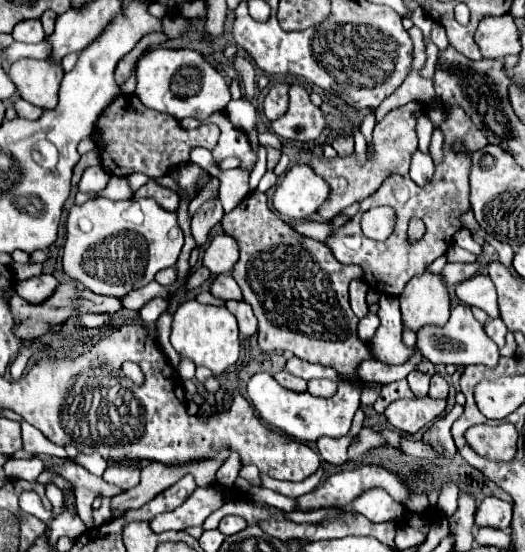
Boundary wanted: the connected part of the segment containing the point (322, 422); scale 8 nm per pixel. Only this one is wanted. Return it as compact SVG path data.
M256 373L250 381L248 381L248 399L252 403L252 407L260 413L260 417L276 427L282 433L288 433L290 437L298 439L298 441L316 441L318 437L344 437L350 431L352 425L352 417L356 413L356 409L360 407L360 393L362 393L362 383L358 381L348 381L342 379L340 387L336 391L334 397L330 399L320 399L306 393L296 393L290 389L284 389L270 373Z

